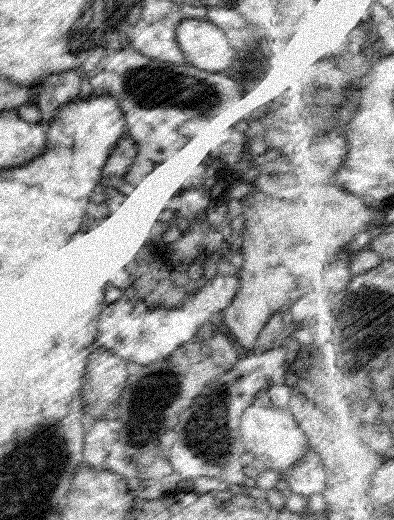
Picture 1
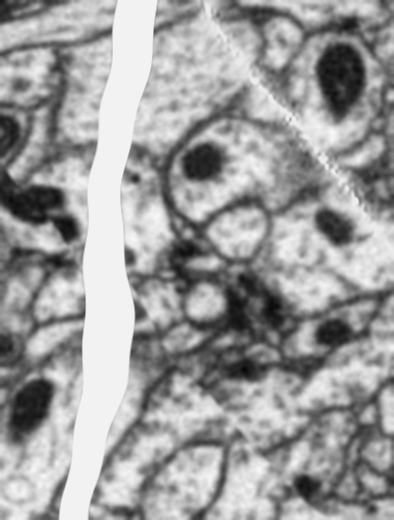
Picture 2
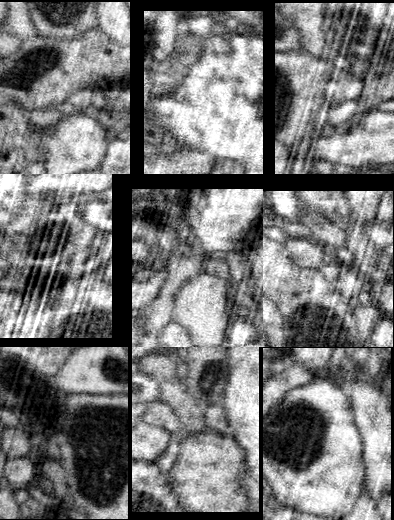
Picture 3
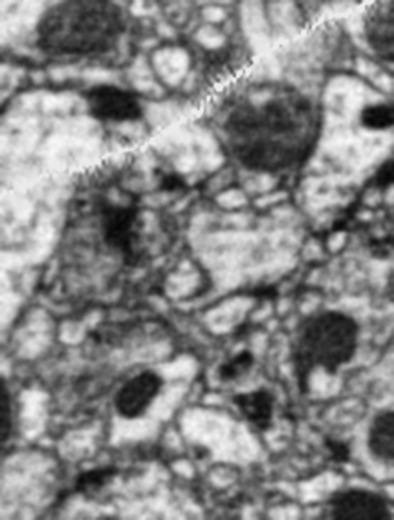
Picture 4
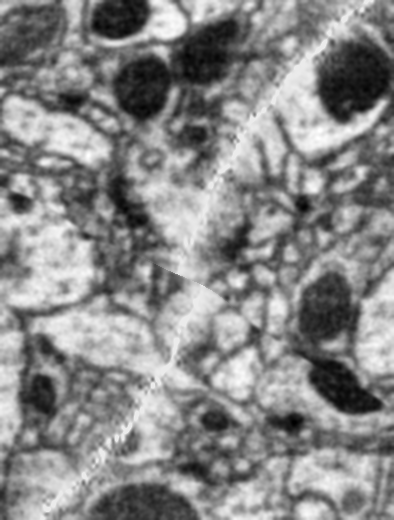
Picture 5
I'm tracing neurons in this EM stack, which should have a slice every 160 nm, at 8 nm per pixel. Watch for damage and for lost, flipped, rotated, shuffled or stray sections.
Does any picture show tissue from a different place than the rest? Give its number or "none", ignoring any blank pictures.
2

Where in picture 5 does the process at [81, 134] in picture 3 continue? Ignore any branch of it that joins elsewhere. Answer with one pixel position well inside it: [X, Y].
[315, 513]

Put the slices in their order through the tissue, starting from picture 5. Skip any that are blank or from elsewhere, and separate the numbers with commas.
5, 3, 1, 4

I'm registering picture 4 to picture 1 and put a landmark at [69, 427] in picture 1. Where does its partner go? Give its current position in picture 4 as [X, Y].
[0, 405]

